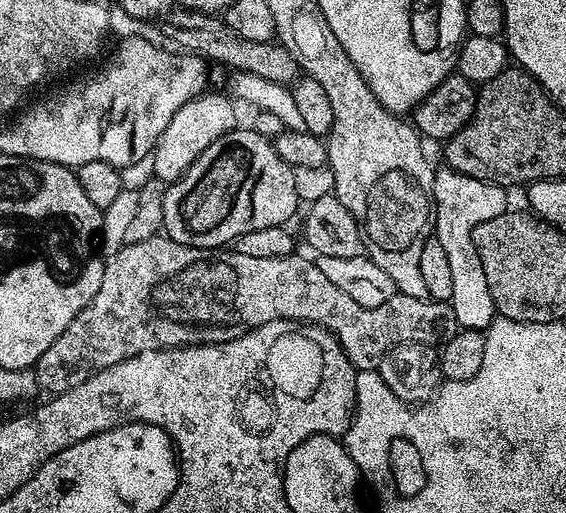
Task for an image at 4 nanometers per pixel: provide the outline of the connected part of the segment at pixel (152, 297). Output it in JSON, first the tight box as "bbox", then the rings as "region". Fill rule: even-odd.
{"bbox":[34,235,460,394],"region":[[[157,235],[146,239],[142,243],[134,243],[133,245],[125,244],[116,254],[107,258],[104,274],[102,275],[102,287],[98,287],[98,295],[94,295],[94,299],[90,299],[88,306],[72,320],[70,327],[66,327],[66,331],[62,331],[62,335],[58,335],[58,339],[54,339],[54,343],[50,343],[50,347],[46,347],[46,351],[42,351],[42,355],[36,360],[34,366],[36,381],[45,394],[64,393],[68,389],[78,387],[78,383],[86,383],[86,379],[90,379],[98,371],[114,367],[114,363],[122,363],[126,359],[142,355],[144,351],[176,349],[180,345],[221,345],[223,341],[238,339],[244,333],[256,329],[259,325],[268,325],[271,321],[286,320],[309,325],[321,325],[323,329],[327,329],[336,338],[337,343],[342,347],[342,351],[350,359],[350,363],[356,366],[357,370],[376,369],[388,350],[394,349],[398,345],[443,347],[450,339],[454,339],[454,335],[460,329],[458,319],[454,319],[452,306],[446,301],[434,301],[428,297],[415,297],[414,295],[396,292],[393,297],[386,299],[386,303],[382,303],[378,307],[370,307],[369,309],[362,307],[358,303],[354,303],[354,299],[350,299],[350,295],[346,295],[346,291],[338,291],[338,287],[334,287],[334,283],[330,283],[330,279],[326,279],[326,275],[322,275],[322,271],[317,267],[315,260],[309,259],[307,261],[306,258],[300,256],[254,259],[254,255],[242,255],[235,251],[195,249],[189,245],[174,243],[166,235]]]}

